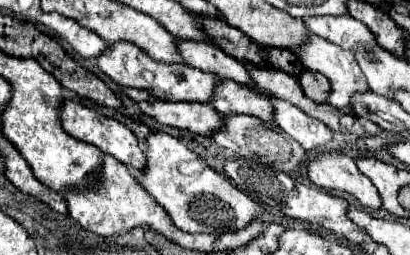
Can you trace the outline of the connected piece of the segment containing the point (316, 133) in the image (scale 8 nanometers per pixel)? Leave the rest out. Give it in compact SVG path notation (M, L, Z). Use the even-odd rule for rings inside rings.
M270 99L274 107L274 123L280 125L292 139L296 139L306 151L322 151L332 141L332 131L318 119L312 119L304 111L286 99Z

